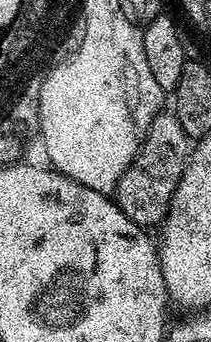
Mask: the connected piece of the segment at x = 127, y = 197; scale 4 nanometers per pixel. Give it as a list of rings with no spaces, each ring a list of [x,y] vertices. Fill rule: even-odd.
[[[160,112],[152,120],[152,124],[146,133],[146,139],[142,141],[142,146],[136,151],[134,158],[130,161],[130,167],[123,172],[118,181],[118,185],[112,191],[112,197],[118,206],[138,226],[143,228],[157,227],[166,218],[170,210],[170,201],[176,192],[176,184],[180,184],[180,176],[186,167],[186,161],[190,159],[192,140],[185,134],[184,128],[180,126],[180,120],[174,112]]]

